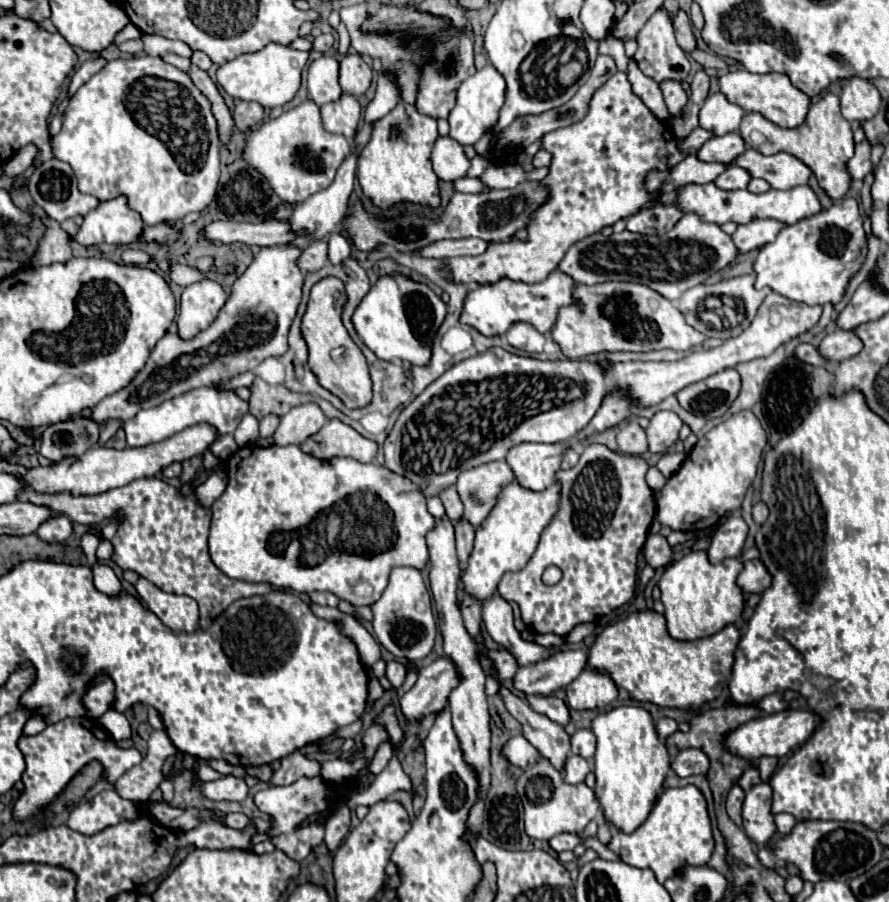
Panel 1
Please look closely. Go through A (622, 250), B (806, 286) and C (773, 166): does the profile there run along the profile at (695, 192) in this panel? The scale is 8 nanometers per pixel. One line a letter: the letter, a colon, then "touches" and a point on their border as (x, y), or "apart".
A: touches (701, 218)
B: touches (804, 218)
C: touches (789, 188)

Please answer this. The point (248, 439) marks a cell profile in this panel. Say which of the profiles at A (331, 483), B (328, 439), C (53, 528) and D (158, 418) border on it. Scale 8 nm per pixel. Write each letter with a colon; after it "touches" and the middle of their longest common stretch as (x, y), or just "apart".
A: touches (248, 445)
B: apart
C: apart
D: touches (239, 422)

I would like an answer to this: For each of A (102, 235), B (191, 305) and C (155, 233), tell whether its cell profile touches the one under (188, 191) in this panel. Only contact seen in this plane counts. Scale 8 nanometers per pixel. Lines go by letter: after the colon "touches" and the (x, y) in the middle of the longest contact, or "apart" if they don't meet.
A: touches (129, 206)
B: apart
C: touches (156, 223)

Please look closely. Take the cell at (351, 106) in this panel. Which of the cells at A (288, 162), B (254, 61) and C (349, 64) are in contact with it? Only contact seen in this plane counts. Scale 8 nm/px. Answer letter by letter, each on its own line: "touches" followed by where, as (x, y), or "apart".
A: touches (330, 131)
B: apart
C: touches (351, 95)

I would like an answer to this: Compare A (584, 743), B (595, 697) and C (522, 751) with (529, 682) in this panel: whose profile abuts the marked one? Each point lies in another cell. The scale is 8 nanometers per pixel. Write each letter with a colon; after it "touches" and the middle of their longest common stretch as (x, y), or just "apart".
A: apart
B: touches (574, 679)
C: apart

